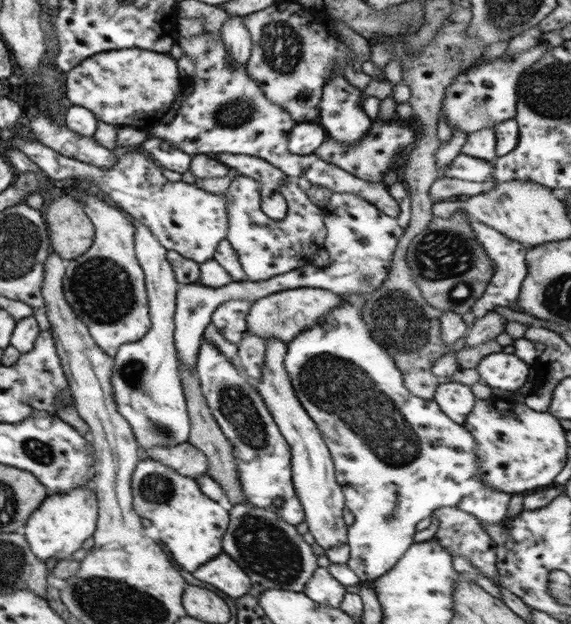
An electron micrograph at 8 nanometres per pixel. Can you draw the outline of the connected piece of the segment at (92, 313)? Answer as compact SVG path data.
M83 194L83 199L84 210L94 225L94 240L86 254L69 261L65 296L86 323L94 342L114 358L124 343L139 341L150 330L144 272L135 254L135 226L128 215L97 196Z

